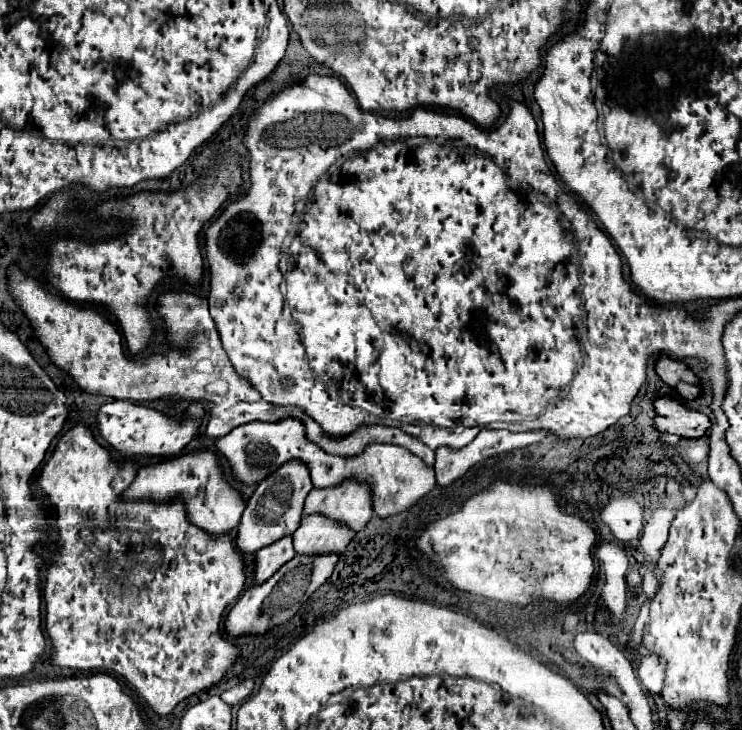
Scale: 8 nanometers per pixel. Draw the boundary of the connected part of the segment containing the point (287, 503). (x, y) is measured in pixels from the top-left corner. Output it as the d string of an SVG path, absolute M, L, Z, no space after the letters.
M289 461L277 471L273 471L263 483L257 485L251 499L247 501L247 507L243 511L243 519L235 533L235 545L241 553L255 553L257 549L263 549L287 535L293 535L293 531L301 523L303 503L307 493L313 489L309 479L309 469L301 461Z

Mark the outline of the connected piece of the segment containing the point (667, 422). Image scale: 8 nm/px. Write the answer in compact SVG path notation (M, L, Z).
M661 397L655 401L655 429L663 433L673 433L681 437L691 437L699 439L707 433L711 427L711 421L705 413L691 411L683 407L677 399L673 397Z

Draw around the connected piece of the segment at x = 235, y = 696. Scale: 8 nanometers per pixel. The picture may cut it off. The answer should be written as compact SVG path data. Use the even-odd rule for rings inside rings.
M245 679L241 681L239 685L235 685L233 689L221 693L221 699L227 703L227 705L237 705L241 701L245 701L253 691L253 679Z

